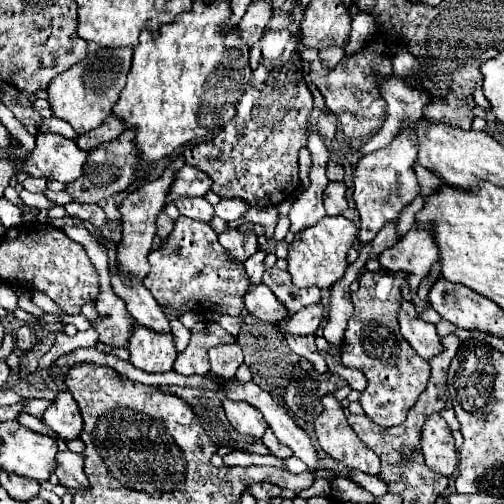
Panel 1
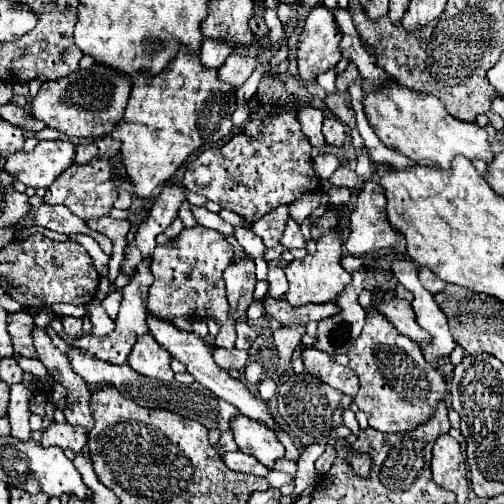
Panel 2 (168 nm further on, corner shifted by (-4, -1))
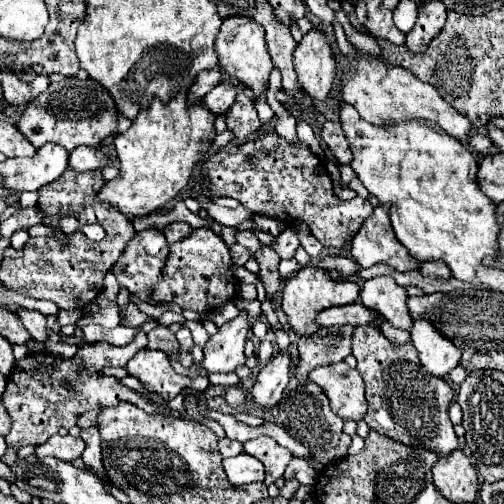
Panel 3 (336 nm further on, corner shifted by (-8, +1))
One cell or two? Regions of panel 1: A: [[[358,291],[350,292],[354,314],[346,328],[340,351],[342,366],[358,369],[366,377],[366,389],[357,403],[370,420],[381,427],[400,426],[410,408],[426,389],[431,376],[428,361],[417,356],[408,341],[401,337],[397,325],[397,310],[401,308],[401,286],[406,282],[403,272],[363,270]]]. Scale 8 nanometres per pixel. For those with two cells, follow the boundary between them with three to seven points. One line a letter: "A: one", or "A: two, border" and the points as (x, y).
A: one

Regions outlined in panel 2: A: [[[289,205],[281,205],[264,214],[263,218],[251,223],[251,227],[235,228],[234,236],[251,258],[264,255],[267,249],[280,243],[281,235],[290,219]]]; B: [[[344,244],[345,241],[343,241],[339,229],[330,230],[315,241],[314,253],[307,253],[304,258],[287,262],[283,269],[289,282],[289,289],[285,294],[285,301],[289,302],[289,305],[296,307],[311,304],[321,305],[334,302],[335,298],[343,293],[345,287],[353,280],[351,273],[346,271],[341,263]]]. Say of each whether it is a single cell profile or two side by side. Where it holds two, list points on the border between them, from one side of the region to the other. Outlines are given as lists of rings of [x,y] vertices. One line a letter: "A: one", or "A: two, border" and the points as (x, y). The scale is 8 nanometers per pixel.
A: two, border (251, 227), (262, 240), (266, 249)
B: one

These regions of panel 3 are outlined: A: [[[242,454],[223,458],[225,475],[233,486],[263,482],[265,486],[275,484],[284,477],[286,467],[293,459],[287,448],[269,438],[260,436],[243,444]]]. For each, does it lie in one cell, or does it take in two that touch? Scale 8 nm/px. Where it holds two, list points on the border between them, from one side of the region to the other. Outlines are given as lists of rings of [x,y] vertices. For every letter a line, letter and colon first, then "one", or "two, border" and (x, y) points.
A: two, border (243, 452), (252, 455), (262, 465), (264, 480)

